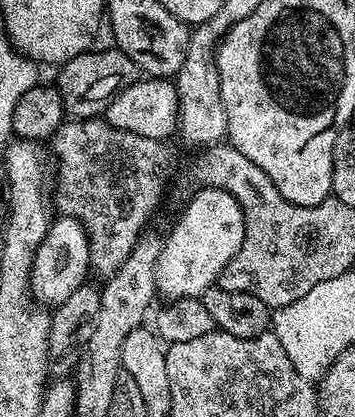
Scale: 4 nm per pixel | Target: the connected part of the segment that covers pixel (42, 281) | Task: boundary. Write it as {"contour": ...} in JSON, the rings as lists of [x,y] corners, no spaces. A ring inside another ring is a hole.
{"contour":[[[57,216],[49,225],[46,239],[42,239],[32,260],[32,273],[28,277],[32,296],[45,307],[66,303],[66,299],[70,299],[70,295],[89,280],[91,268],[88,236],[82,223],[73,217]]]}

